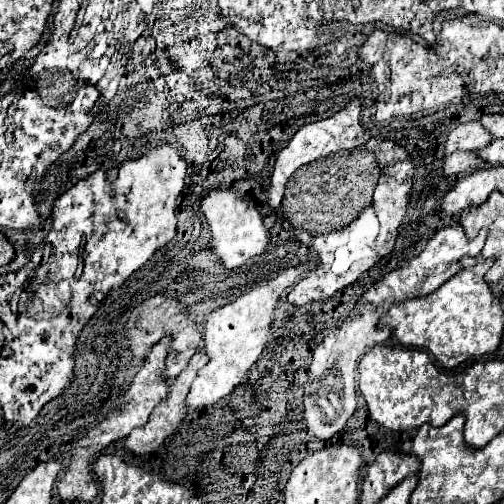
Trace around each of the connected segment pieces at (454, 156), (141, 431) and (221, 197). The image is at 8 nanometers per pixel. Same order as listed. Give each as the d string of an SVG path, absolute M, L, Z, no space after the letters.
M459 151L459 153L451 153L443 159L443 177L463 175L471 169L483 169L483 167L485 167L485 163L479 161L479 157L475 157L475 153Z
M195 353L193 357L191 357L191 361L189 361L189 365L179 373L179 377L175 379L175 381L171 381L171 385L169 385L169 395L167 395L167 399L163 399L155 409L153 409L153 413L151 413L151 417L149 417L149 421L143 425L143 427L137 427L137 429L133 429L125 439L123 439L123 447L127 449L127 451L131 451L131 453L135 453L135 455L145 455L145 453L151 453L151 451L155 451L175 429L177 429L177 425L183 421L183 417L185 417L185 405L183 405L183 399L185 399L185 395L189 393L189 385L191 385L191 381L195 379L195 373L199 371L199 367L203 367L207 363L207 355L205 353Z
M211 193L215 195L209 205L209 227L211 227L211 243L215 245L217 255L223 257L225 269L237 269L245 261L249 261L255 255L261 255L269 243L269 231L263 225L263 217L259 215L257 207L247 205L237 193Z

